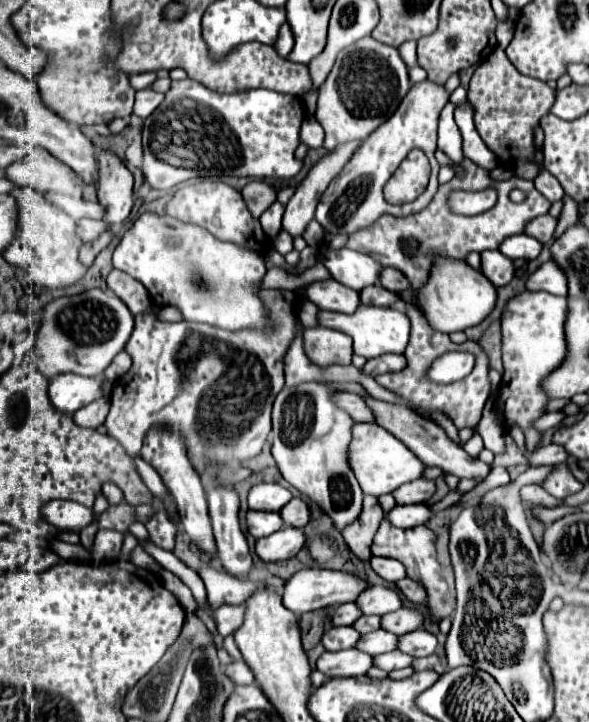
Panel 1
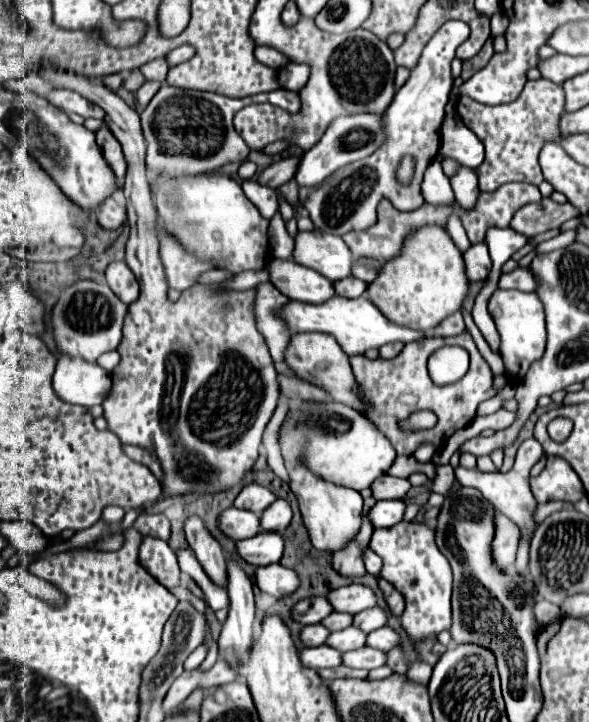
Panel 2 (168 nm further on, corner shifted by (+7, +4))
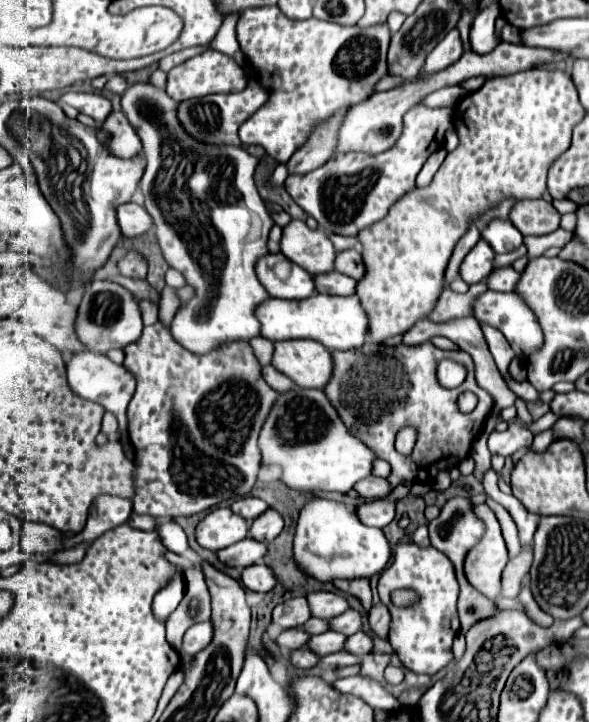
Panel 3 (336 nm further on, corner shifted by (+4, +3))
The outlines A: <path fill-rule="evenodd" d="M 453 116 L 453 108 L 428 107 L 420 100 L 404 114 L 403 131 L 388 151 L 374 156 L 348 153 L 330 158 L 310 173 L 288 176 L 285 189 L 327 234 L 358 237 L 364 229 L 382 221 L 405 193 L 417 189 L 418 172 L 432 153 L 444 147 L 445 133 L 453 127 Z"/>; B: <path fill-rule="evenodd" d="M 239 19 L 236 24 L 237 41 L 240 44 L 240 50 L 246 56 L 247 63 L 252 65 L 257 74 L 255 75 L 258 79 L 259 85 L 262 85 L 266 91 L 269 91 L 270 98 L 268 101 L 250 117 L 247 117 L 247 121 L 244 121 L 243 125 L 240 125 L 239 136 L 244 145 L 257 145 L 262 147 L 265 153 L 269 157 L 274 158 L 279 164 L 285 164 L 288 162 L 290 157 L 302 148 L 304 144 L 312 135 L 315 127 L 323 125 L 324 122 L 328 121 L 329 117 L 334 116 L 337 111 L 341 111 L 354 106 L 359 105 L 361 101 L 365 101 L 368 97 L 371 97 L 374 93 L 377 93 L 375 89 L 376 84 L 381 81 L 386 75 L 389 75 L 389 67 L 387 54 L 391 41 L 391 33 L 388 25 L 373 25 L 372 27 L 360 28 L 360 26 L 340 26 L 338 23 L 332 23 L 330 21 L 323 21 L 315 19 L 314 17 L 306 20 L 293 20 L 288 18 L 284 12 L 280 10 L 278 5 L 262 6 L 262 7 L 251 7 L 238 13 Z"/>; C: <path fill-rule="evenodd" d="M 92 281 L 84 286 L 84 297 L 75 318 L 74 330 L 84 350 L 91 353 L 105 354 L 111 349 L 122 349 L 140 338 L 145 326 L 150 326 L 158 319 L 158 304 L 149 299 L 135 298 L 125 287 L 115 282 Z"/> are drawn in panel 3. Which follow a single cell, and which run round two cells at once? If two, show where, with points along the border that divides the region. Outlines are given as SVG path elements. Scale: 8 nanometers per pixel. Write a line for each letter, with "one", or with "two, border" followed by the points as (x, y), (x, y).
A: one
B: one
C: two, border (136, 299), (142, 322), (145, 325)

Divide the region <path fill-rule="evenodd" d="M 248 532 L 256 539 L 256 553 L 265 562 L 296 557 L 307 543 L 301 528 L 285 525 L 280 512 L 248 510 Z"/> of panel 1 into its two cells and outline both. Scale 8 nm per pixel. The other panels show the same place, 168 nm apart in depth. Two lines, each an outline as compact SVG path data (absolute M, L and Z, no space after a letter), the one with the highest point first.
M248 510L246 513L246 524L248 532L255 539L264 538L275 534L285 526L284 519L280 512Z
M285 525L275 534L256 539L256 553L265 562L277 562L296 557L307 543L301 528Z

